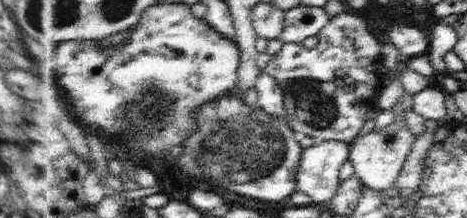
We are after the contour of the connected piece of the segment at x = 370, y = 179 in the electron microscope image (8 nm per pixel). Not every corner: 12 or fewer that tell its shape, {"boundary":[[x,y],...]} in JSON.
{"boundary":[[406,119],[352,144],[356,174],[394,188],[417,138]]}

